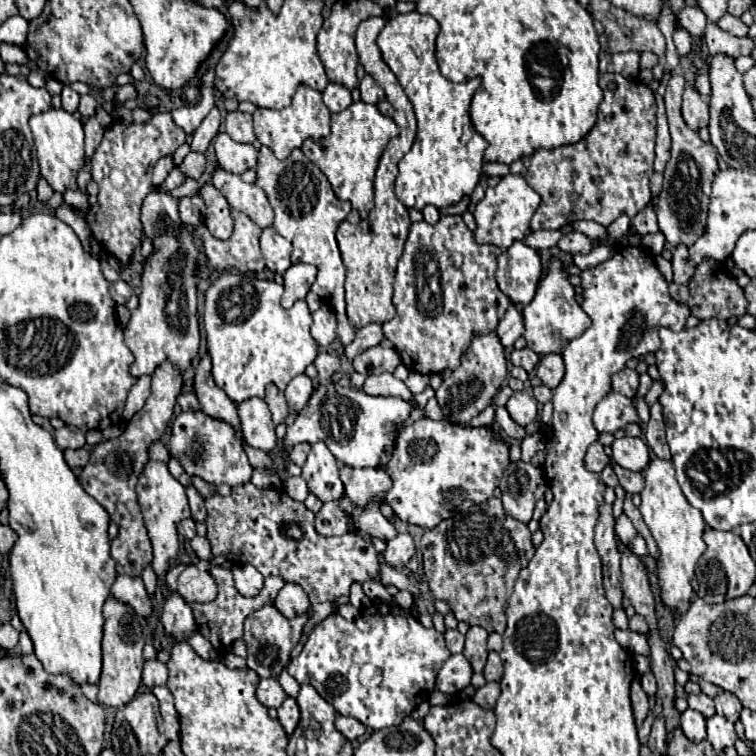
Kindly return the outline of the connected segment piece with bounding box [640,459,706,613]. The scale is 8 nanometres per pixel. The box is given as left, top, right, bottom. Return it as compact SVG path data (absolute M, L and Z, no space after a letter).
M662 459L650 461L650 465L644 469L644 477L646 477L646 487L644 487L644 491L642 491L640 513L642 513L644 523L648 525L652 537L654 537L656 545L658 545L658 551L660 551L660 555L658 555L658 559L656 559L656 573L658 573L660 599L662 599L664 607L666 607L670 613L674 613L674 611L678 611L678 603L682 603L682 601L686 603L686 601L690 601L690 597L692 597L692 585L690 585L690 581L694 579L694 567L696 567L698 559L700 559L700 555L702 555L704 549L706 549L706 545L704 545L704 541L702 541L702 533L704 533L706 523L704 523L704 519L702 519L702 513L700 513L698 509L694 509L694 507L686 501L686 497L682 495L682 489L680 489L680 485L678 485L676 477L674 477L674 465L672 465L672 461L662 461Z

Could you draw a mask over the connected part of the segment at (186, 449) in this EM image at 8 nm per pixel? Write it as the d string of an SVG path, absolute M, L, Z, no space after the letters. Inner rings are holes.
M182 411L172 423L168 447L170 455L184 467L190 477L200 477L212 485L226 483L230 487L240 487L250 481L254 471L242 447L242 439L236 435L234 427L206 415L204 411Z

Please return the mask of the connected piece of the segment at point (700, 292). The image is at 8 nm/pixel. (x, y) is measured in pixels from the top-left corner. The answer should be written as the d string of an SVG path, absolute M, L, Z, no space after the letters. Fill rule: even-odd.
M704 259L696 269L694 275L688 283L688 291L690 291L690 299L688 299L688 307L690 313L698 319L728 319L728 317L742 317L746 315L746 297L744 297L744 289L736 283L736 279L732 279L726 271L726 267L714 259Z

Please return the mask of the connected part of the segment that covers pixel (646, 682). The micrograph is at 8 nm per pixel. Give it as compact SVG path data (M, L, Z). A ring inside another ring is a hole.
M652 673L642 675L640 685L642 685L642 691L644 691L650 699L654 699L654 695L656 695L656 679L654 679L654 675L652 675Z

